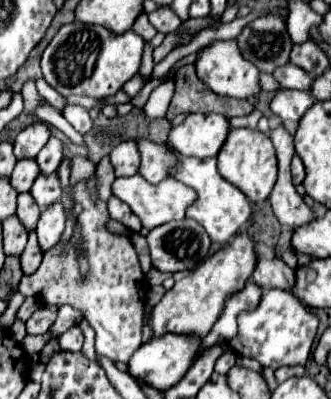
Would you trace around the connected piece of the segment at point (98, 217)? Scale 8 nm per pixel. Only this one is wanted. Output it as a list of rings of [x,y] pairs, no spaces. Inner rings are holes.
[[[93,180],[91,182],[81,182],[75,186],[77,194],[81,194],[81,204],[83,204],[83,212],[77,216],[77,224],[79,224],[79,242],[57,242],[51,250],[47,250],[43,254],[43,262],[39,266],[37,272],[33,272],[31,276],[23,276],[19,282],[19,292],[23,296],[33,296],[39,298],[43,304],[51,304],[51,306],[63,306],[69,304],[75,310],[81,312],[81,316],[91,324],[91,328],[95,330],[95,350],[101,356],[107,356],[115,362],[129,362],[129,356],[133,354],[133,350],[137,350],[141,346],[141,328],[143,328],[143,314],[145,314],[145,296],[147,296],[147,282],[145,282],[145,274],[141,270],[137,252],[131,244],[131,240],[127,236],[117,236],[107,232],[105,222],[109,220],[107,214],[107,206],[97,198],[95,202],[89,198],[89,194],[95,190]],[[79,254],[87,256],[87,274],[81,274],[77,258]]]

